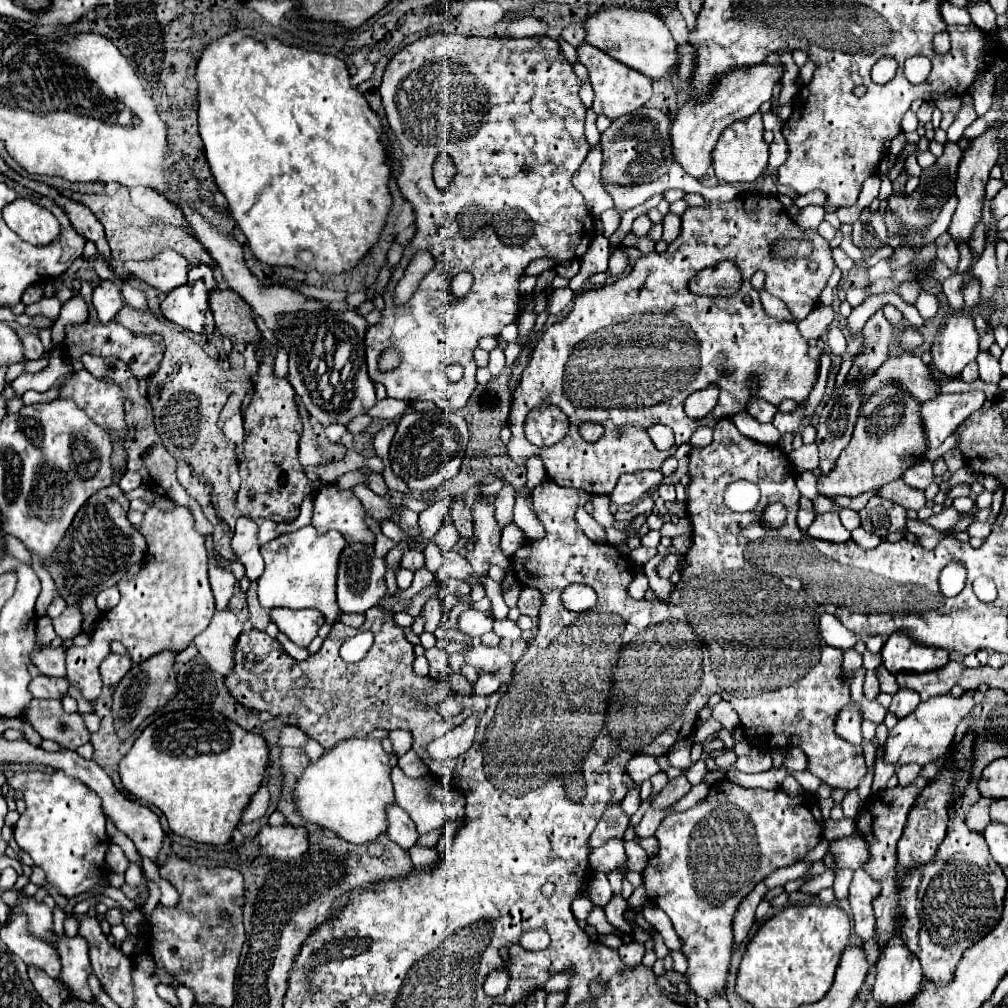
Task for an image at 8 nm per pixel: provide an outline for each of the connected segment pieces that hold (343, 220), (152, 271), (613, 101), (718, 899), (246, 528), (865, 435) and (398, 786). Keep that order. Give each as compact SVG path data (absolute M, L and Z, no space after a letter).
M243 28L243 30L233 30L227 36L211 42L201 54L195 76L199 82L199 134L205 144L207 162L215 176L217 188L229 200L231 214L239 224L239 228L243 230L247 244L257 256L257 260L269 266L291 266L303 272L315 270L319 274L343 274L353 270L379 240L385 228L387 214L393 206L393 198L389 192L391 168L387 164L387 150L381 142L381 134L383 134L381 118L371 110L365 96L351 86L349 82L351 76L345 62L329 54L307 52L301 48L285 46L279 40L257 34L251 28Z
M165 250L163 254L151 258L151 260L145 260L145 262L125 262L125 268L133 276L147 282L149 286L169 294L171 290L175 290L187 282L189 264L177 252Z
M587 42L581 48L577 48L577 52L579 52L581 64L589 72L589 80L591 80L593 90L595 90L593 110L597 114L603 114L609 120L615 120L615 118L619 118L623 114L639 110L641 106L645 106L649 102L653 90L651 90L651 80L647 80L647 76L643 76L641 72L635 72L633 68L627 68L627 66L619 64L617 60L613 60L605 52L599 52L599 48L595 48L595 46L587 44Z
M721 780L709 788L705 800L687 812L669 814L655 832L659 840L659 854L653 856L643 872L645 890L653 904L657 904L671 920L687 958L685 978L693 992L711 1000L725 994L725 982L731 960L733 932L731 922L741 900L773 870L795 864L815 848L823 838L823 816L815 794L789 796L781 788L743 788L731 780Z
M241 516L237 520L235 536L231 540L231 548L237 556L237 560L245 566L245 576L249 580L257 580L263 574L263 556L259 552L257 530L259 530L259 526L255 520Z
M887 384L873 392L873 396L863 402L853 438L837 458L835 468L827 474L821 472L817 476L819 494L827 498L855 498L863 492L899 480L907 472L907 468L917 464L927 452L927 438L923 432L919 406L921 404L907 390L895 384Z
M395 766L392 768L391 781L397 804L417 824L419 834L427 834L445 826L445 806L428 792L434 783L431 776L411 778L405 776L399 766Z

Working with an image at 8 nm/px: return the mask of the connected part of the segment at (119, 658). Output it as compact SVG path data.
M109 654L101 662L101 678L103 678L103 684L107 684L107 686L119 684L121 678L129 672L131 666L133 666L133 662L131 662L131 658L127 654Z

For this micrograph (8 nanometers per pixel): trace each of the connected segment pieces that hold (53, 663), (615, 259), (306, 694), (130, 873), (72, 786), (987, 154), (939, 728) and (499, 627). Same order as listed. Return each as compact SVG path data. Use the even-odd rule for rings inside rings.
M35 646L31 650L31 662L39 668L45 676L63 678L65 676L65 646L53 648L53 646Z
M617 248L609 258L609 274L619 278L627 270L627 264L629 264L627 262L627 252L623 248Z
M375 606L367 610L365 616L365 624L359 630L341 622L333 624L321 650L311 654L305 662L293 660L279 640L265 632L241 632L235 642L235 666L225 676L225 686L241 706L267 710L273 716L279 716L285 724L299 726L309 738L317 740L327 750L341 740L357 736L357 732L369 734L377 728L389 732L409 730L415 740L413 750L431 766L431 772L441 774L441 762L429 758L427 746L449 728L441 730L443 718L427 702L431 702L431 698L447 698L449 686L431 676L421 678L413 672L413 644L405 638L405 628L393 622L393 612ZM365 630L375 636L369 654L357 664L343 662L339 656L341 644L355 636L355 632ZM417 694L427 694L427 702L417 702Z
M131 862L129 868L127 868L127 872L125 872L125 882L131 884L131 886L137 886L141 880L143 880L143 870L141 870L141 866L135 864L135 862Z
M59 770L53 774L17 772L7 782L15 792L23 794L27 804L15 826L15 840L35 860L35 866L45 870L47 880L57 892L73 898L91 890L91 886L103 886L101 878L107 874L105 854L111 842L105 832L105 814L99 796L81 780L69 778Z
M997 124L995 128L991 128L987 134L983 134L981 138L971 140L971 146L967 148L967 152L961 158L959 164L959 172L957 172L957 184L955 184L955 194L959 198L959 206L953 214L951 226L949 226L949 234L951 238L959 244L959 242L969 242L971 234L977 226L977 222L981 220L981 212L983 212L983 198L985 198L985 184L989 180L989 170L993 168L993 164L999 158L999 128L1001 124Z
M965 690L963 696L953 698L951 694L947 696L935 696L927 702L921 702L915 712L911 712L907 718L899 720L897 726L893 730L889 730L889 738L885 742L885 760L887 762L895 762L895 764L929 764L931 760L943 756L949 748L949 744L953 742L955 736L955 728L957 724L973 710L975 706L975 696L977 690Z
M503 618L503 620L495 620L493 622L493 632L499 636L499 638L509 638L509 640L519 640L521 636L521 630L515 622L511 622L509 618Z

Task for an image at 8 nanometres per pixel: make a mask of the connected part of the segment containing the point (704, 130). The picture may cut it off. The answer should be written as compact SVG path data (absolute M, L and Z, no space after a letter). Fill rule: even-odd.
M765 62L745 66L745 68L733 68L715 78L715 88L711 90L711 96L703 100L689 98L685 106L677 112L671 124L669 136L671 136L671 146L673 146L673 160L681 164L681 168L689 172L691 176L701 178L711 166L711 150L719 138L719 132L723 132L721 128L757 112L761 104L771 98L773 86L779 84L783 70L785 70L783 64L771 66Z

